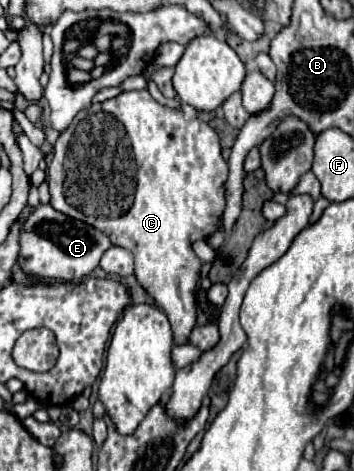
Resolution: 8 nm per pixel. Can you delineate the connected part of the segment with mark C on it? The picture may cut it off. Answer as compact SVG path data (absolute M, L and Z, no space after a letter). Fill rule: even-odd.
M141 89L141 91L123 91L119 93L117 97L109 99L109 101L103 101L95 107L89 107L85 111L81 111L73 123L59 135L57 143L55 143L55 149L53 149L53 161L47 169L47 183L49 183L49 191L51 191L51 207L55 207L55 211L71 217L71 219L79 219L87 225L93 225L97 229L101 229L103 233L111 235L113 237L113 243L131 251L134 259L134 275L137 277L137 281L153 295L153 299L157 301L157 305L167 313L169 317L169 323L171 323L171 329L173 329L173 335L175 335L175 341L177 343L185 343L191 329L195 327L195 285L197 285L197 279L199 279L199 269L201 269L201 259L193 253L191 249L191 243L195 239L205 239L209 233L217 231L217 227L221 225L219 223L219 217L223 213L223 183L227 179L227 161L221 157L221 147L219 147L219 137L217 133L201 119L193 119L193 121L187 121L183 117L183 111L181 109L169 109L169 107L163 107L159 105L149 89Z

